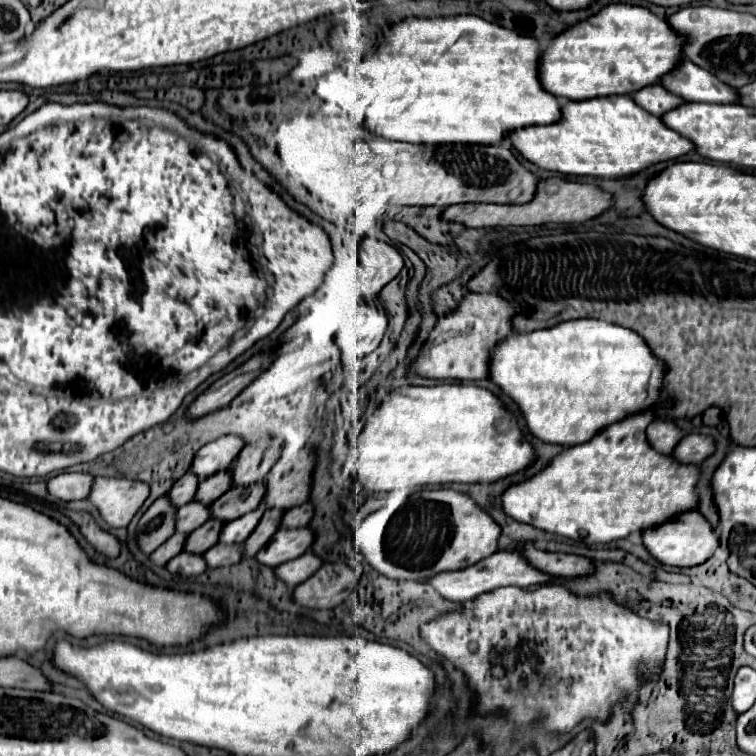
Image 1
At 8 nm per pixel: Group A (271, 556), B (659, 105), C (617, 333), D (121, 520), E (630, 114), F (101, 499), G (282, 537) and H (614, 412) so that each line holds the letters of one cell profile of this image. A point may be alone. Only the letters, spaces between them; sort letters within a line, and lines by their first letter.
A G
B
C H
D F
E

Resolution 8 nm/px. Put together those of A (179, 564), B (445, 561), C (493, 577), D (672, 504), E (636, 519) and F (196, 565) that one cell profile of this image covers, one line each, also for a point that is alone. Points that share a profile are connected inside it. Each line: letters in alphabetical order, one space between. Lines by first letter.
A F
B
C
D E

